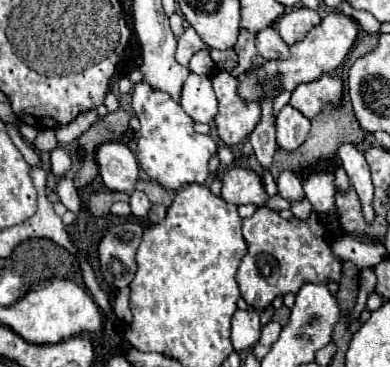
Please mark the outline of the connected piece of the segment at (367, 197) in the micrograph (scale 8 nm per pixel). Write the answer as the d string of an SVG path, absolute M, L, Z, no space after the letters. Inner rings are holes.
M342 142L338 146L338 154L336 156L340 158L340 164L344 166L348 178L352 180L352 186L356 188L356 192L360 196L360 202L362 202L362 208L364 208L364 216L370 222L374 218L374 210L372 210L374 186L370 182L370 168L368 168L368 162L366 162L364 154L354 144Z

